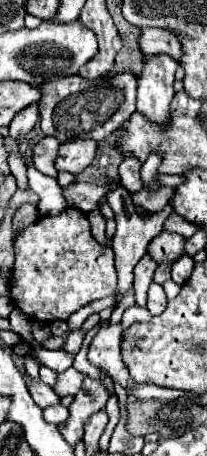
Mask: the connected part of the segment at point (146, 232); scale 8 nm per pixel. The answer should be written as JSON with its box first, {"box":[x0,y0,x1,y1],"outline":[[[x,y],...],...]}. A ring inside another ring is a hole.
{"box":[106,189,174,305],"outline":[[[126,189],[110,191],[110,193],[106,195],[106,201],[108,201],[108,205],[112,207],[114,219],[116,219],[116,233],[114,233],[114,237],[112,237],[112,251],[114,251],[114,255],[116,255],[116,273],[118,273],[116,305],[118,305],[118,303],[122,301],[122,297],[126,295],[126,291],[132,289],[132,281],[134,281],[132,269],[134,269],[134,265],[146,255],[148,243],[162,231],[162,225],[164,225],[166,217],[168,217],[174,209],[172,209],[172,205],[166,205],[166,207],[164,207],[162,211],[158,211],[158,213],[150,213],[150,215],[146,215],[146,217],[144,217],[144,215],[138,215],[138,213],[134,211],[134,203],[132,203],[132,199],[130,199],[130,195],[128,195]]]}

